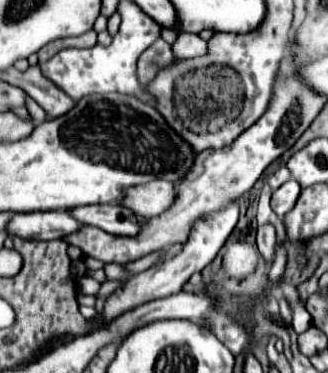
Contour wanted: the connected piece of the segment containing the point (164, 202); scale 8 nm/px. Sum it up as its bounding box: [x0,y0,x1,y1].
[119,180,175,218]

